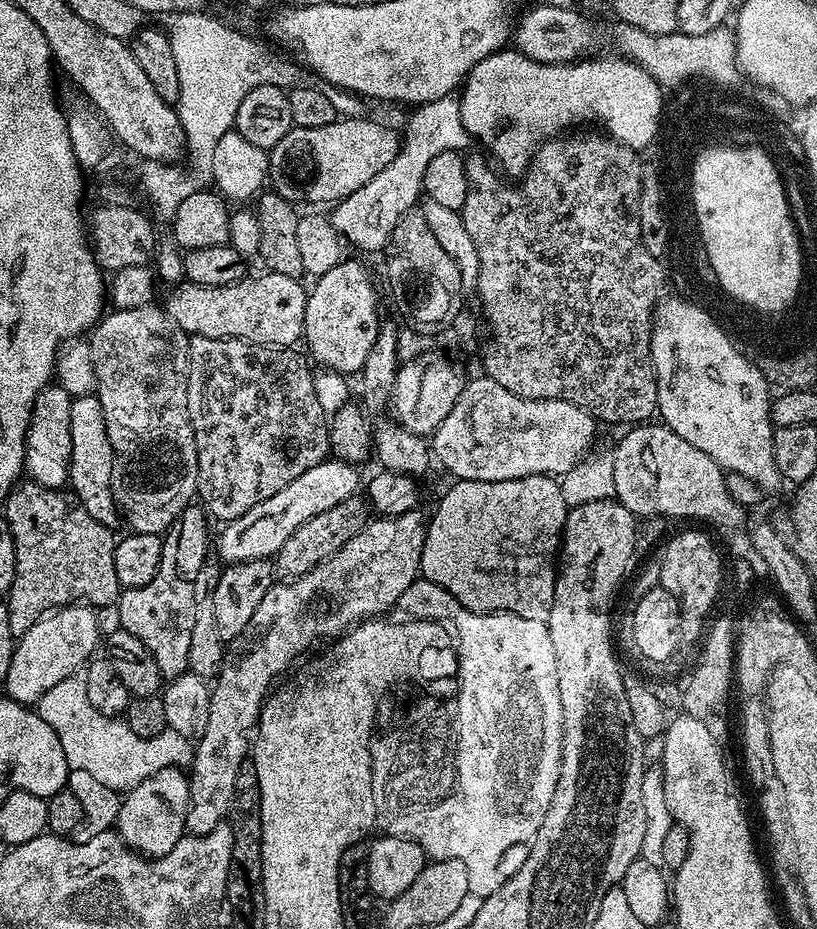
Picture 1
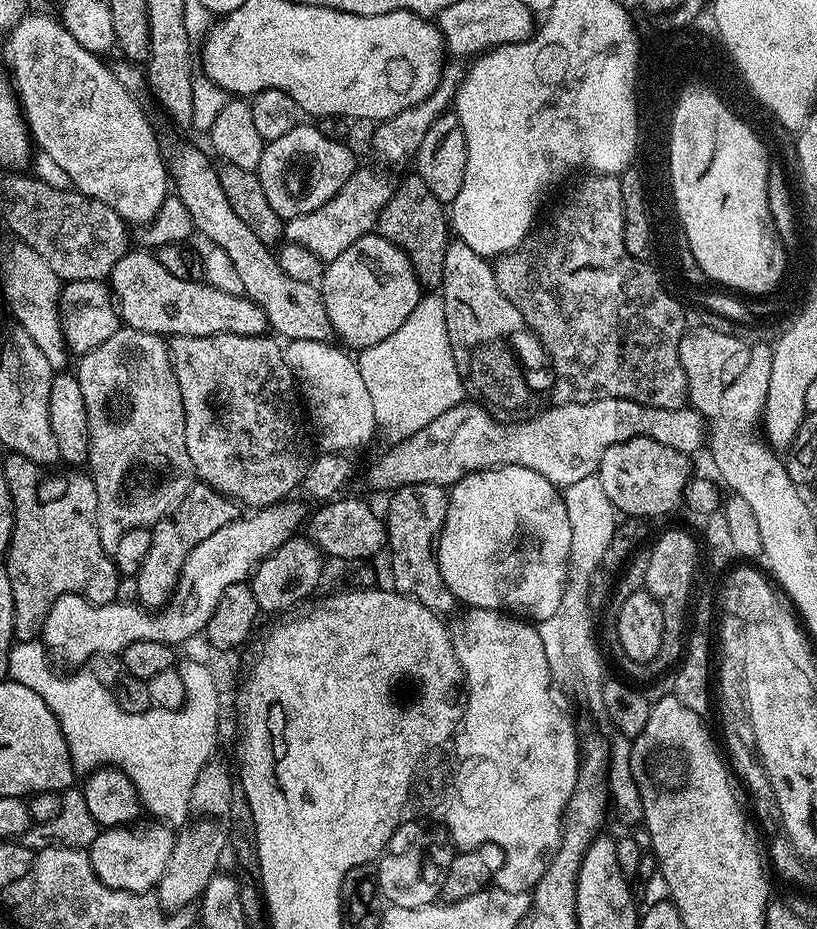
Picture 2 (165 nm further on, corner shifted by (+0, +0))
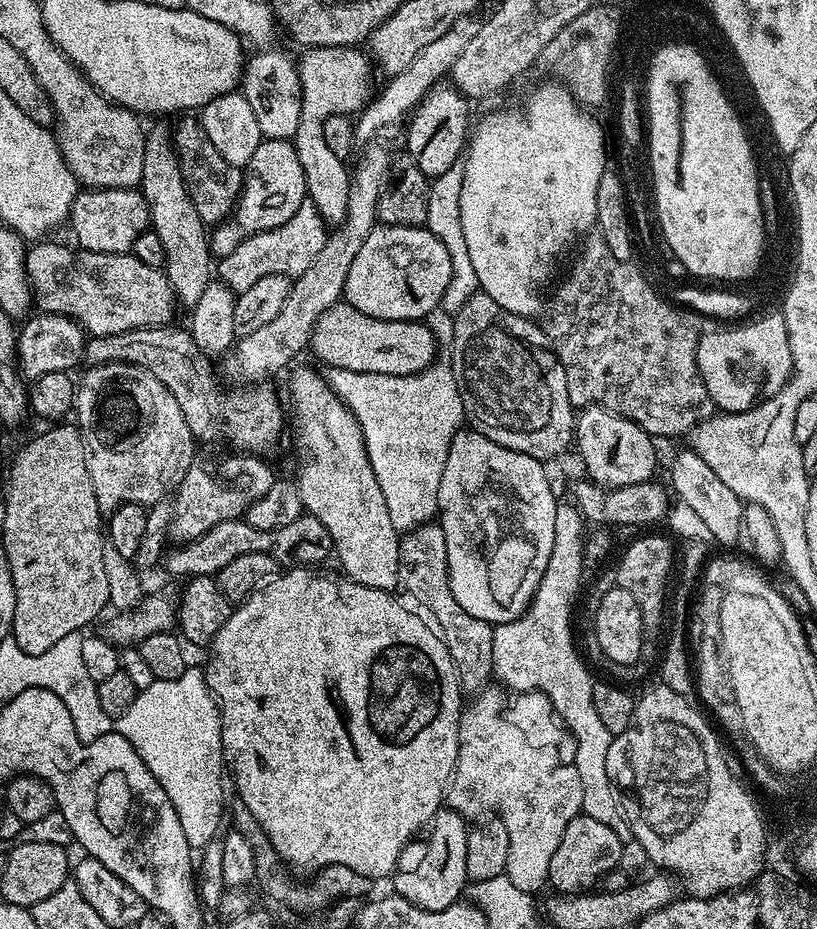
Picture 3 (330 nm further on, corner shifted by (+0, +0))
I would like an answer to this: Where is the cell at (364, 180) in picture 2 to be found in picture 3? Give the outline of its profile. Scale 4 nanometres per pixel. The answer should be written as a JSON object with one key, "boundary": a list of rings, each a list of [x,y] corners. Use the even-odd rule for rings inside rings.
{"boundary":[[[305,199],[302,206],[295,211],[290,222],[282,222],[282,226],[271,232],[259,232],[241,239],[240,244],[230,250],[230,254],[219,257],[218,280],[232,291],[239,294],[250,290],[258,278],[266,278],[266,274],[282,274],[289,278],[301,276],[318,258],[327,240],[328,228],[320,216],[317,206],[310,199]]]}

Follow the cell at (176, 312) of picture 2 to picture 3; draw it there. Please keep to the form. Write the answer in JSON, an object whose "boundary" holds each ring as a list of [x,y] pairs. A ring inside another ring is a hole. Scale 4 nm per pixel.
{"boundary":[[[36,242],[36,244],[27,249],[25,258],[25,270],[28,272],[29,282],[31,284],[34,304],[41,313],[52,313],[54,315],[68,316],[72,320],[76,320],[81,325],[85,333],[92,336],[109,336],[110,334],[122,334],[130,331],[131,328],[155,328],[164,326],[169,323],[168,320],[172,316],[172,311],[178,308],[176,295],[172,292],[172,286],[168,281],[167,275],[161,269],[154,266],[146,266],[146,262],[138,262],[138,258],[131,254],[106,254],[105,252],[85,252],[79,247],[71,246],[67,248],[64,244],[44,244],[48,242]]]}

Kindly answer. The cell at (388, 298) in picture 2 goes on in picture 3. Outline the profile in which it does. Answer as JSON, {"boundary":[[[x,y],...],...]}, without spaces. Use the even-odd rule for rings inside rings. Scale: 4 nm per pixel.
{"boundary":[[[377,223],[362,242],[362,250],[354,254],[354,262],[350,262],[343,299],[370,318],[423,321],[441,307],[451,272],[446,246],[428,227]]]}

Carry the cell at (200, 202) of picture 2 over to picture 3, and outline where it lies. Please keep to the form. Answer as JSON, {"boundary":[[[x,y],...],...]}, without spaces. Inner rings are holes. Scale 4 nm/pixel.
{"boundary":[[[341,302],[316,320],[310,348],[331,369],[342,368],[387,376],[417,376],[437,359],[438,341],[427,323],[370,318],[370,314],[362,314],[362,310]]]}

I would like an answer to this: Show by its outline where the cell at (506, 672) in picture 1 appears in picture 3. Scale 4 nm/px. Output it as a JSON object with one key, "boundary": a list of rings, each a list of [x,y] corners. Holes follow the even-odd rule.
{"boundary":[[[495,687],[483,689],[473,699],[477,700],[472,705],[469,703],[464,709],[463,752],[460,752],[462,758],[456,784],[451,792],[451,802],[456,806],[456,812],[465,818],[492,812],[488,814],[495,814],[500,819],[510,838],[507,875],[520,890],[536,894],[540,887],[548,884],[550,858],[554,858],[554,850],[558,850],[558,842],[562,842],[566,826],[570,826],[575,816],[581,815],[582,778],[578,778],[575,763],[559,767],[553,765],[544,755],[524,744],[517,732],[501,723],[497,712],[502,711],[506,700],[505,697],[500,697],[501,689]]]}

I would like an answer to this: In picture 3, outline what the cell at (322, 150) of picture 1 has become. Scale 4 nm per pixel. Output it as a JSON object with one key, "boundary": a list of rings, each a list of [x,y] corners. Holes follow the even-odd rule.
{"boundary":[[[261,139],[258,150],[254,150],[254,158],[250,158],[246,166],[244,188],[236,201],[234,218],[211,229],[210,247],[213,257],[230,254],[230,250],[234,250],[242,238],[259,232],[271,232],[272,229],[282,226],[282,222],[290,222],[307,195],[308,187],[300,165],[297,145],[292,140]]]}

